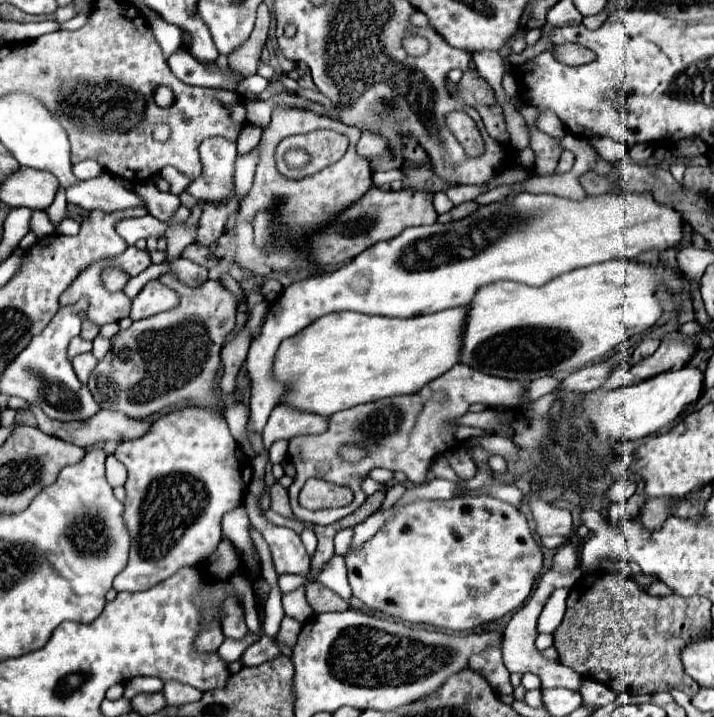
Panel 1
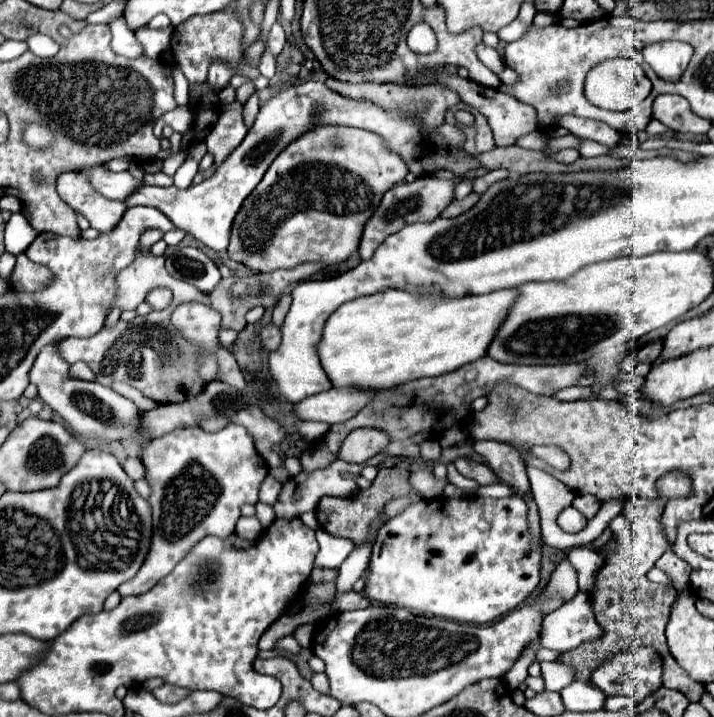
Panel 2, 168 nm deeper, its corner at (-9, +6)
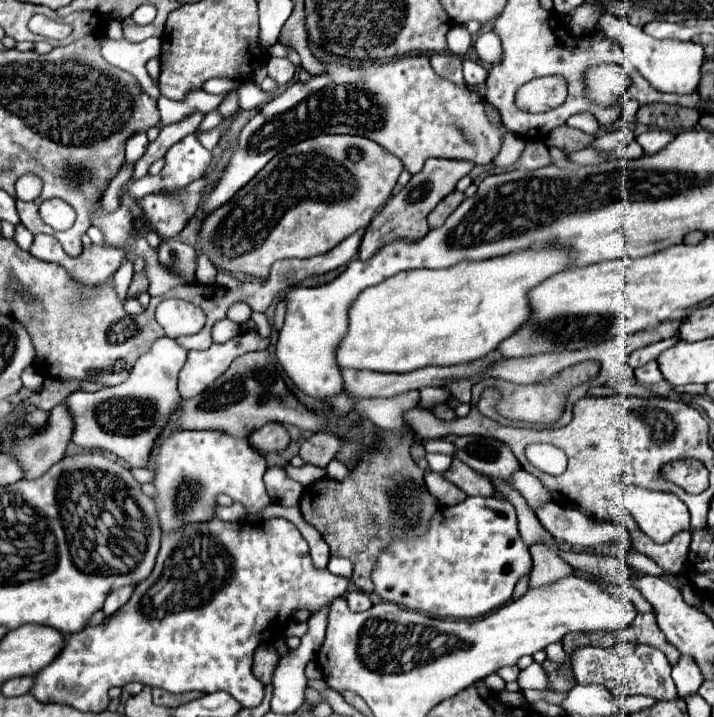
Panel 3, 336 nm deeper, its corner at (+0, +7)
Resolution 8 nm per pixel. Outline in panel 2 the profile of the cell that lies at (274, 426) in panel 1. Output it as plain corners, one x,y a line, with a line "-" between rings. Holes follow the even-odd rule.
329,389
317,395
311,395
299,403
295,403
293,411
301,421
323,421
323,423
343,423
357,415
379,391
365,391
355,389

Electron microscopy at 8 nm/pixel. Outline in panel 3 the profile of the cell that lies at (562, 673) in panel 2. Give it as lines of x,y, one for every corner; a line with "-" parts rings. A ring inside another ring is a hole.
532,662
526,670
520,672
518,684
522,690
526,688
534,688
534,690
548,690
548,674
544,672
544,668
536,662

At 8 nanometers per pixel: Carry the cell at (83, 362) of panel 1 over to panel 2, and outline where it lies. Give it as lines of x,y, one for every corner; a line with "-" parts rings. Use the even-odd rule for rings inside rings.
75,363
75,365
71,365
71,369
69,369
69,373
71,373
71,377
73,379
83,379
83,381
95,381
95,373
85,365
85,363

